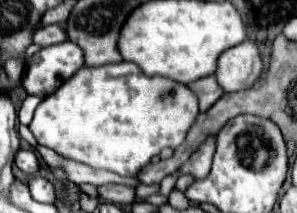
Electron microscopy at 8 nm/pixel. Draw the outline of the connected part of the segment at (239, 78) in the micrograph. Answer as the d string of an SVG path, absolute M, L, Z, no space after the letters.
M243 41L241 45L221 53L217 61L215 77L219 85L227 93L231 93L231 91L249 89L263 75L263 71L265 71L265 65L257 43Z

